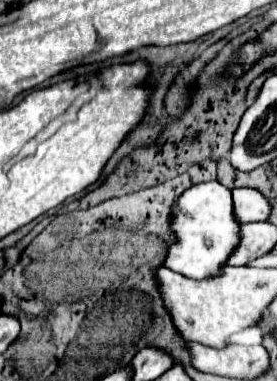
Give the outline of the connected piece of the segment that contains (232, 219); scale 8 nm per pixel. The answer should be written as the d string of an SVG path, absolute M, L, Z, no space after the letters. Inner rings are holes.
M201 182L185 190L179 202L173 206L171 230L175 232L175 244L169 248L165 266L185 274L189 278L217 278L227 266L229 256L241 242L241 222L235 216L231 188L219 182Z

